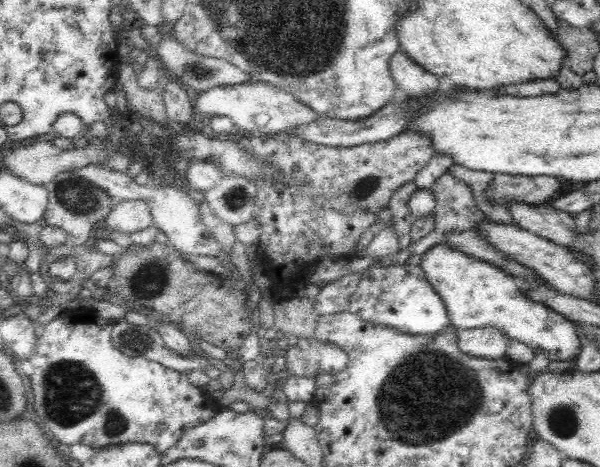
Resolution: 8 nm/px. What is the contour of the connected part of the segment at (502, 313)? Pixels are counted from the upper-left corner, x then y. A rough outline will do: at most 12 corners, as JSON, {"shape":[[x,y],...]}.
{"shape":[[445,242],[420,260],[454,329],[499,327],[551,362],[578,328]]}

